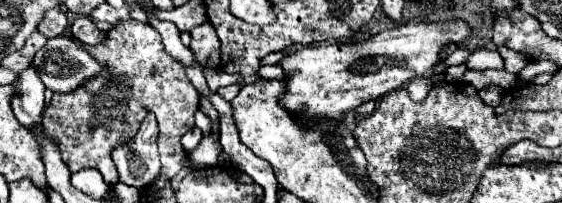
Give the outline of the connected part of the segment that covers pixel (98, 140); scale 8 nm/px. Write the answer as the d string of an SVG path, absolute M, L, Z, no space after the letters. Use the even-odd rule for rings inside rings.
M133 19L113 25L105 41L97 47L87 45L87 51L111 67L109 75L91 79L87 87L81 87L71 95L55 93L43 117L43 137L59 147L63 161L73 173L85 167L99 169L105 183L113 187L119 178L111 149L121 141L131 139L147 113L155 113L161 131L159 135L163 135L163 145L159 145L161 173L175 177L181 171L179 163L183 155L187 155L179 141L195 127L193 115L199 109L201 99L199 91L187 79L183 65L165 53L159 33L149 23Z

